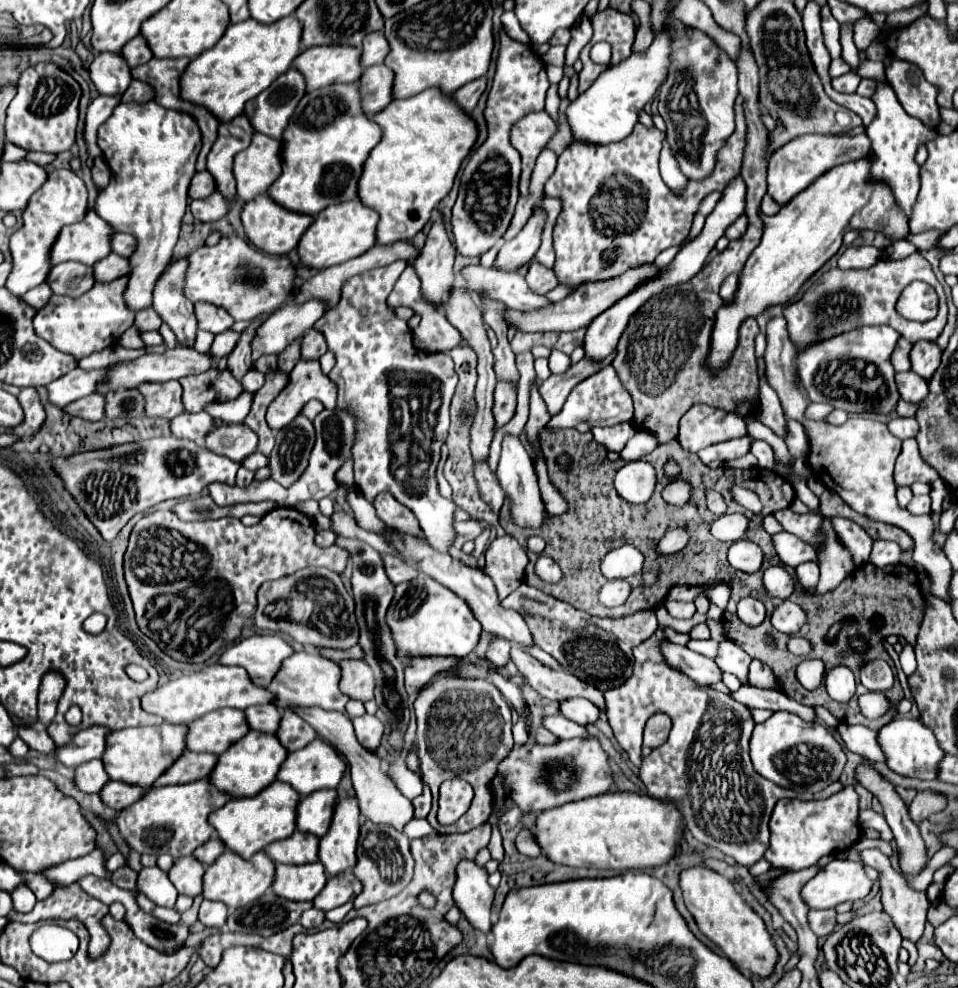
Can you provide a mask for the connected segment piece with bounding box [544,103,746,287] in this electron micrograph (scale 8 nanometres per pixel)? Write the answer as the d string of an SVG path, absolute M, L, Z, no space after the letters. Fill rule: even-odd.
M738 103L736 131L720 149L716 171L700 183L688 183L682 195L674 195L662 183L658 171L662 133L656 127L646 129L638 123L632 135L608 145L574 141L566 153L560 155L558 167L544 187L548 197L558 197L562 201L552 241L556 253L554 273L558 283L578 287L590 281L612 279L632 267L652 263L664 249L680 245L690 233L692 219L702 199L712 191L724 191L726 185L740 173L744 147L746 121L744 109ZM616 175L620 175L620 185L624 185L622 203L612 203L612 185L616 185Z

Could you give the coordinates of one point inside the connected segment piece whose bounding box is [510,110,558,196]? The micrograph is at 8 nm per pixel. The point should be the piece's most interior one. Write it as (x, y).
(530, 135)

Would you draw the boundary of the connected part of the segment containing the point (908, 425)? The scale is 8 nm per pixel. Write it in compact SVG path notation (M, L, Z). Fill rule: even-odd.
M890 417L890 421L886 425L888 425L890 433L896 435L898 439L916 437L916 431L918 431L918 423L912 417Z

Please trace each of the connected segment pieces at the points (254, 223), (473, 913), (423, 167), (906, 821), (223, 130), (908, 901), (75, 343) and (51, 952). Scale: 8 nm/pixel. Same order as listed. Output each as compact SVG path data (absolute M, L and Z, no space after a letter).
M258 195L256 199L248 201L244 205L244 209L242 209L242 225L244 225L244 231L246 231L248 239L258 249L262 249L264 253L270 253L270 255L286 255L292 249L296 249L300 237L304 235L304 231L308 229L308 225L312 225L312 221L314 221L312 215L288 211L288 209L280 207L268 195Z
M462 859L456 867L454 883L454 901L456 907L466 915L472 927L482 933L492 931L490 905L494 899L494 889L488 885L486 867L478 865L472 859Z
M438 87L426 89L420 95L408 99L396 99L384 111L376 113L374 119L382 127L382 141L372 149L364 165L358 197L362 199L364 205L380 213L376 237L378 243L388 245L388 243L412 239L428 223L432 209L448 195L464 157L474 147L478 139L478 127L476 121L454 101L454 97L444 95Z
M870 765L858 767L856 777L858 777L860 783L862 783L868 791L872 791L872 793L880 799L880 803L882 803L886 821L888 821L888 825L890 825L890 829L892 829L892 833L894 833L894 841L896 841L896 849L898 849L898 865L900 865L900 871L906 875L906 879L910 879L910 877L918 875L920 871L924 871L924 867L928 865L928 855L926 855L924 841L922 841L922 837L920 837L918 827L912 823L904 801L898 797L898 793L894 791L894 787L892 787L888 781L884 781L884 779L880 777L880 773L874 771Z
M238 115L228 123L220 123L218 139L208 155L208 171L216 179L216 187L222 195L236 195L236 179L232 175L232 163L238 151L252 143L254 127L246 115Z
M878 849L860 851L860 859L862 859L864 865L878 869L878 873L882 875L882 907L884 907L884 913L888 913L888 915L892 917L892 923L894 923L894 927L900 931L902 939L908 939L908 941L916 943L916 941L924 935L926 911L928 911L928 907L930 907L930 901L928 901L926 893L908 887L908 881L906 881L898 871L892 869L890 859L888 859L884 853L880 853Z
M120 277L112 283L94 283L90 291L80 297L60 297L54 295L36 315L34 331L46 339L52 347L62 353L70 353L82 359L94 351L102 351L114 345L118 337L134 325L134 313L124 301L124 289L128 287L128 277Z
M42 925L32 933L30 945L34 955L44 961L68 961L78 949L78 937L70 929Z

